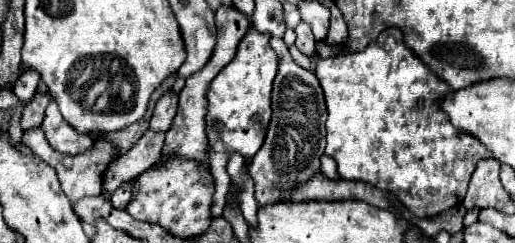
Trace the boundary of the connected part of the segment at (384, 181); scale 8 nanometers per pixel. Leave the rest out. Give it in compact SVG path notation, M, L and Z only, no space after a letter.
M385 29L361 53L319 59L315 75L323 87L327 105L325 153L337 161L337 173L343 179L363 181L391 191L421 219L435 217L451 209L451 203L455 207L463 201L475 163L481 157L491 157L491 153L487 153L485 145L475 141L475 137L455 129L449 117L437 107L437 101L449 93L451 87L429 71L427 65L419 63L415 53L409 53L399 29Z

